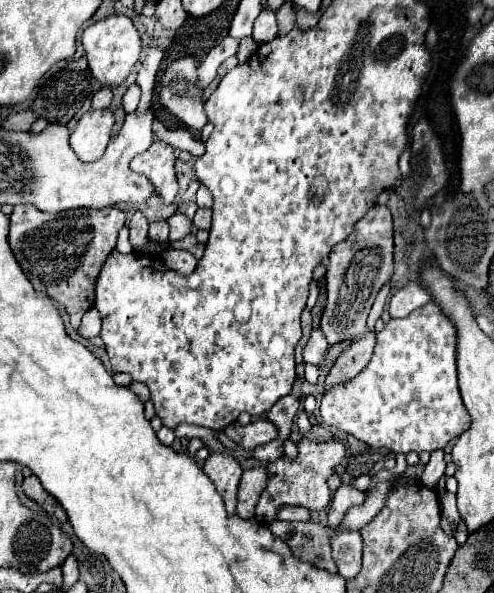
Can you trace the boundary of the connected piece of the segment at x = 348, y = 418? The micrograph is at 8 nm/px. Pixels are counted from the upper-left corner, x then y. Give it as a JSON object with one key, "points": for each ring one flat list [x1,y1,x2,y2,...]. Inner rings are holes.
{"points":[[429,301,415,309,405,319,391,319,383,331,377,333,377,345,369,365,353,379,333,385,321,399,321,419,359,441,375,449,389,449,393,453,409,451,435,451,443,449,453,437,459,437,471,423,471,417,461,401,457,387,457,365,455,365,455,329,445,319,441,309]]}

